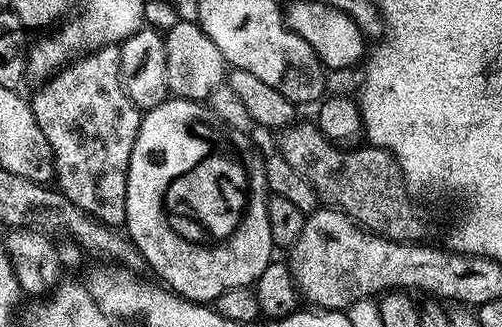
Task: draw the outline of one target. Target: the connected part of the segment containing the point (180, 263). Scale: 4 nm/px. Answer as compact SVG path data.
M169 99L163 101L158 107L147 110L141 116L140 130L134 139L134 151L130 155L128 186L126 187L127 236L139 251L140 256L144 258L147 268L149 270L152 268L165 281L163 284L171 292L197 303L215 302L216 297L222 295L222 291L230 291L230 287L255 286L262 271L266 271L266 267L274 259L274 246L270 239L270 222L266 219L266 203L270 194L264 178L264 157L256 154L248 133L219 124L209 117L209 110L201 102L183 99Z

